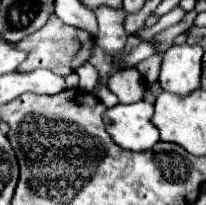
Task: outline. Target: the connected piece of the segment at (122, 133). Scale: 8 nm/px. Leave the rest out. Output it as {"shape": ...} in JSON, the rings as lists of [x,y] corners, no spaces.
{"shape":[[[145,99],[129,105],[115,105],[103,113],[107,133],[117,145],[129,151],[147,151],[159,141],[159,131],[151,123],[153,105]]]}

